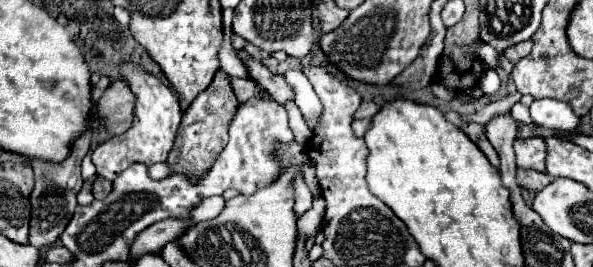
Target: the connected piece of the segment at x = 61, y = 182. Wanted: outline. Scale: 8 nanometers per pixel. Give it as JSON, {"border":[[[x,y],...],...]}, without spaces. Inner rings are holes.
{"border":[[[86,132],[80,140],[76,140],[70,156],[62,164],[50,164],[46,160],[32,160],[36,186],[30,196],[32,202],[32,218],[30,218],[30,236],[28,242],[34,248],[50,248],[60,238],[64,228],[68,226],[74,210],[76,210],[76,194],[82,188],[82,176],[80,176],[80,164],[82,158],[90,150],[90,132]]]}

